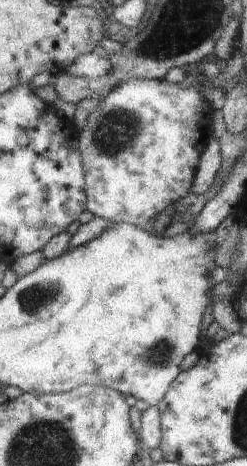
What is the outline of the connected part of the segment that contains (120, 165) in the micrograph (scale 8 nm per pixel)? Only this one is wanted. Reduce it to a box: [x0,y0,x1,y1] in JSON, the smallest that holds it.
[78,73,213,228]

